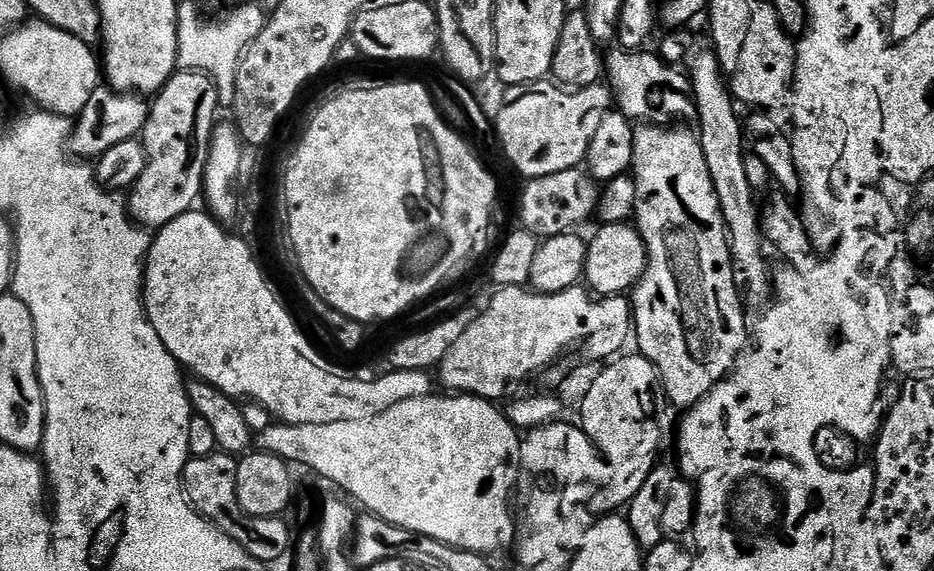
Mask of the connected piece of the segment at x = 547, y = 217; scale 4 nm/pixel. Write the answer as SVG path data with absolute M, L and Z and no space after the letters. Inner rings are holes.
M580 168L562 170L558 174L546 174L525 183L520 192L520 220L522 228L537 238L557 236L579 229L579 224L595 217L601 198L597 181ZM597 188L597 189L596 189Z

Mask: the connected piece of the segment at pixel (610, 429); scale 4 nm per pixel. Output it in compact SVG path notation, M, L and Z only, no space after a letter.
M634 354L625 360L615 360L593 378L580 404L578 419L580 428L595 444L603 462L616 468L616 484L612 484L608 500L596 500L596 508L605 508L608 514L623 509L657 468L652 465L652 456L656 456L656 440L660 440L656 407L662 403L662 400L652 400L653 394L661 391L661 378L647 357Z

